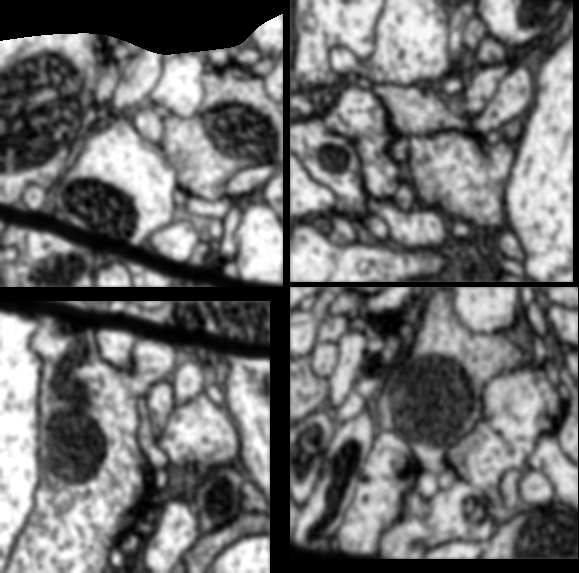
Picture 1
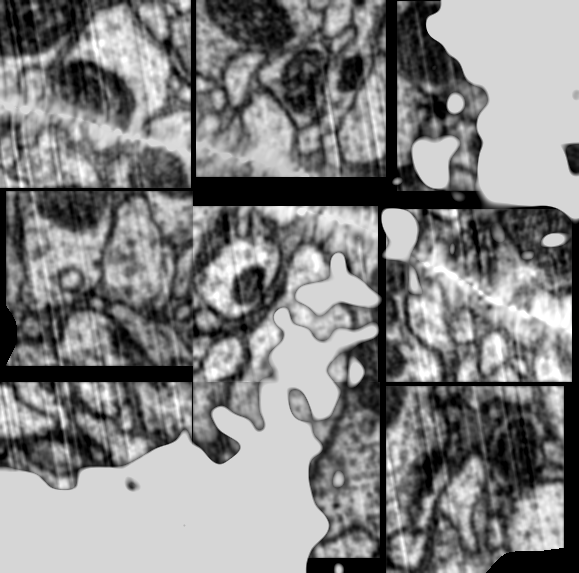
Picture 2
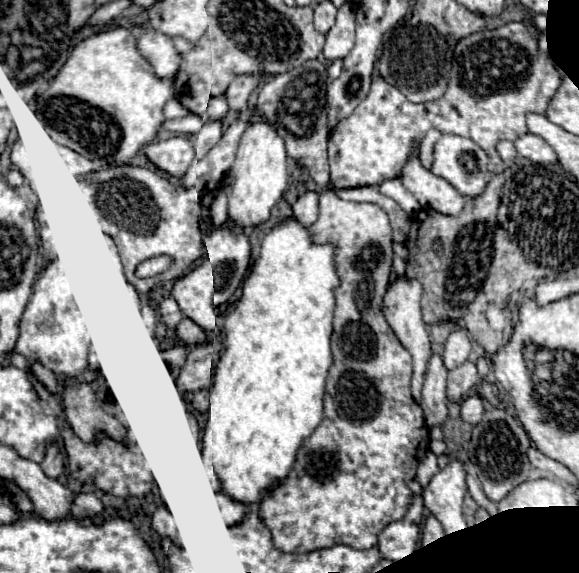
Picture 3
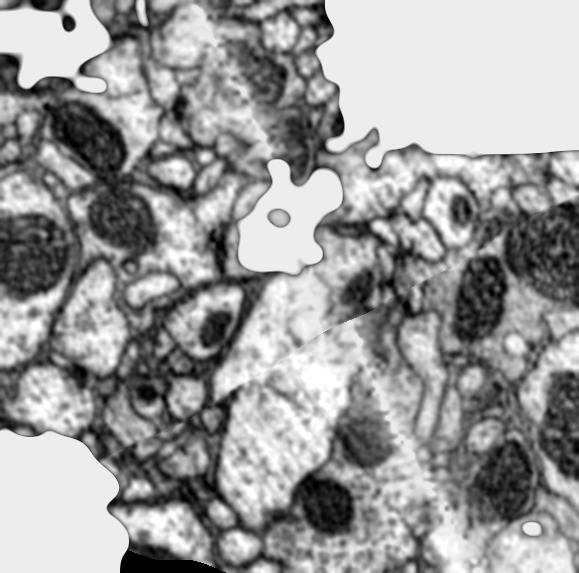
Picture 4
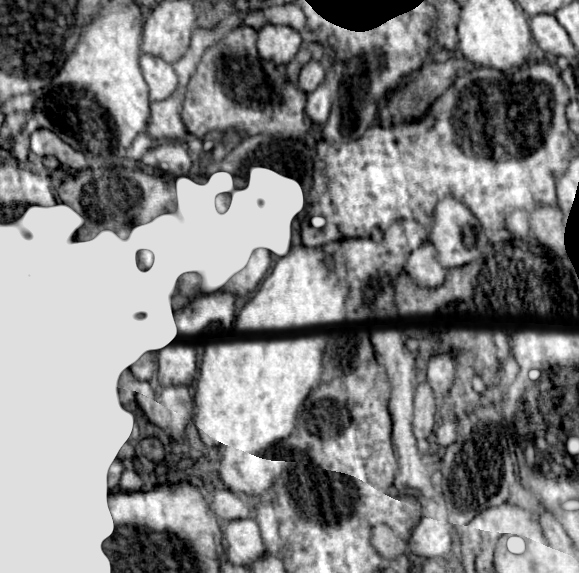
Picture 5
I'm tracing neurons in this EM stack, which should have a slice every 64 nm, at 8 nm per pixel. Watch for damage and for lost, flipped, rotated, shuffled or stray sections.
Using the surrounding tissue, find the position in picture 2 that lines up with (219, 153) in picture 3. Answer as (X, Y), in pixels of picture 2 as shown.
(226, 135)

